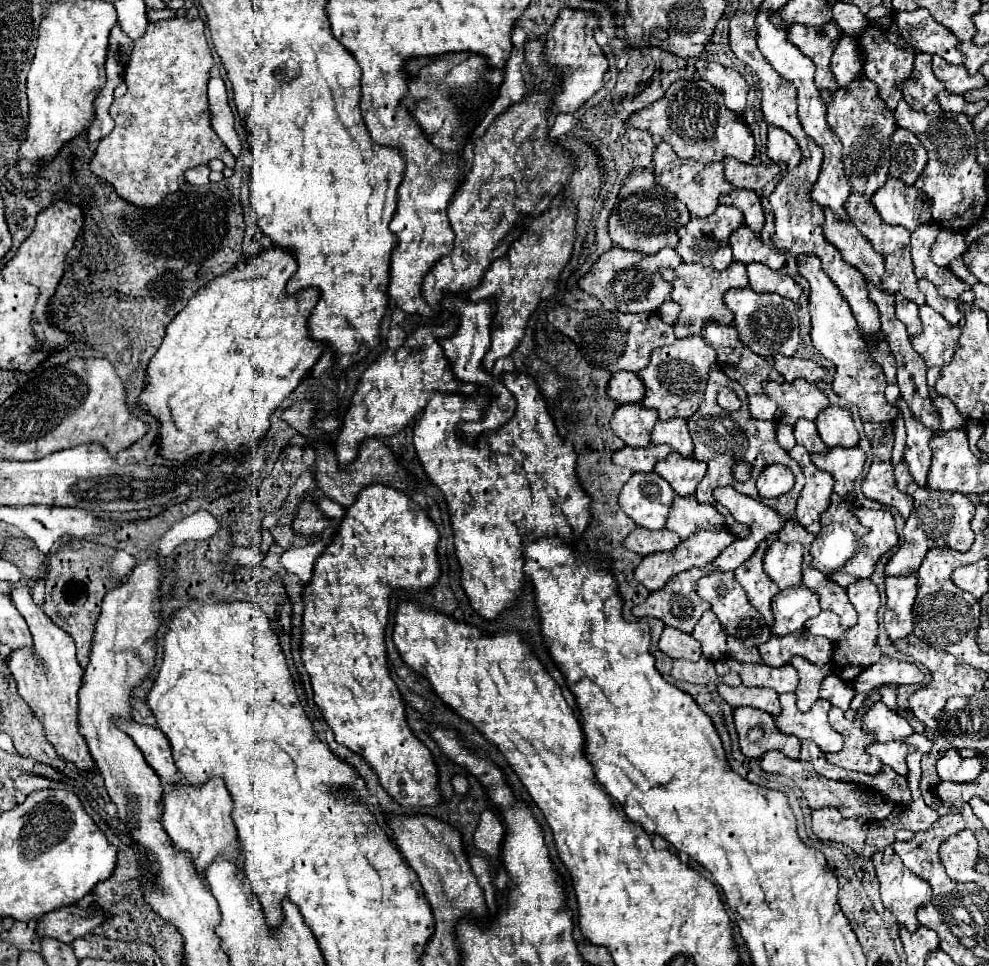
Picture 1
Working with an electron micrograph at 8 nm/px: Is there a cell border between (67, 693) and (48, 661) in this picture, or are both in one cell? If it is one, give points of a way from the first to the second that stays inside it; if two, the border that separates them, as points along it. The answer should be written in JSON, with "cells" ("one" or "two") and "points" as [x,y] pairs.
{"cells":"one","points":[[60,676]]}

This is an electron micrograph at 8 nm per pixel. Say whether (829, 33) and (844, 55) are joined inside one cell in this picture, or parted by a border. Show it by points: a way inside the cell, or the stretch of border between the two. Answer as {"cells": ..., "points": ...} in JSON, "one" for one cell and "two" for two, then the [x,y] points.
{"cells":"two","points":[[840,88],[838,80],[836,80],[834,71],[832,70],[832,56],[834,55],[835,49],[838,47],[842,34]]}

